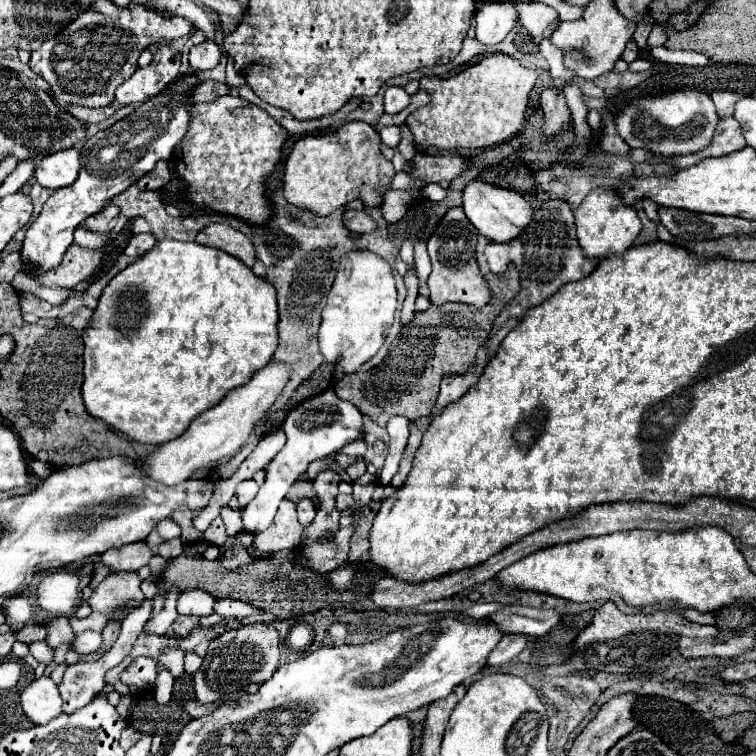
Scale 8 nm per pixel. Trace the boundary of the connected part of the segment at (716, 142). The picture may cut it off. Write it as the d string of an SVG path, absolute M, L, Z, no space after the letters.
M726 117L726 119L720 119L716 131L714 131L714 137L712 137L712 143L696 153L696 155L684 155L684 157L678 157L672 161L672 165L678 169L686 169L694 163L698 163L700 159L704 157L720 157L720 155L728 155L728 153L734 153L734 151L740 151L744 147L744 135L742 135L742 129L740 129L740 123L732 117Z

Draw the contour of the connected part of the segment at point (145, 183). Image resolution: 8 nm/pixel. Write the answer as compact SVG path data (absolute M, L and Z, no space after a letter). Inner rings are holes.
M160 161L160 163L156 163L156 167L148 175L138 179L136 185L140 189L162 189L170 179L172 179L172 163Z

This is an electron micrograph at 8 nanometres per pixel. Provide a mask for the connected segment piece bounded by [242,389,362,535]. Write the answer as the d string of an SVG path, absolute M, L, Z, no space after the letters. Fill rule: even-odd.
M328 389L316 397L302 401L298 407L294 407L288 413L282 429L286 431L288 441L282 447L282 451L274 457L274 461L266 467L266 483L262 485L262 489L258 491L254 501L250 501L246 505L246 509L242 511L244 531L252 533L252 535L270 527L280 501L286 497L286 491L290 489L290 485L294 481L300 479L300 475L306 473L306 469L312 461L338 453L344 445L352 443L360 435L362 413L352 403L342 401L340 397L336 397L336 393L332 389Z

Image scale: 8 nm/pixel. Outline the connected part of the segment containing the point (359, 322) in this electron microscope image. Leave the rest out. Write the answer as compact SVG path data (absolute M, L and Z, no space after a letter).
M350 251L340 257L338 263L338 273L334 279L334 285L328 293L326 307L322 311L322 325L320 325L320 351L326 357L326 361L334 363L338 369L344 373L356 373L362 363L372 359L376 351L382 347L386 339L386 329L392 327L394 321L394 311L396 311L396 285L394 285L394 275L392 267L386 259L372 251Z

